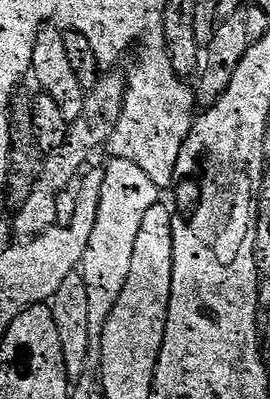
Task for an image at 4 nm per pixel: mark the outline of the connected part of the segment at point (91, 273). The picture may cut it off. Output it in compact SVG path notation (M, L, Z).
M116 158L104 165L106 178L103 181L102 198L99 200L98 217L95 218L94 230L91 231L89 248L83 261L83 275L87 282L87 296L91 298L91 350L90 365L101 363L101 335L105 329L111 310L115 310L115 302L119 302L119 294L123 294L123 286L127 282L127 274L131 274L131 257L135 255L135 238L139 238L139 226L143 226L143 218L147 210L157 203L159 189L155 182L135 162L127 162Z

